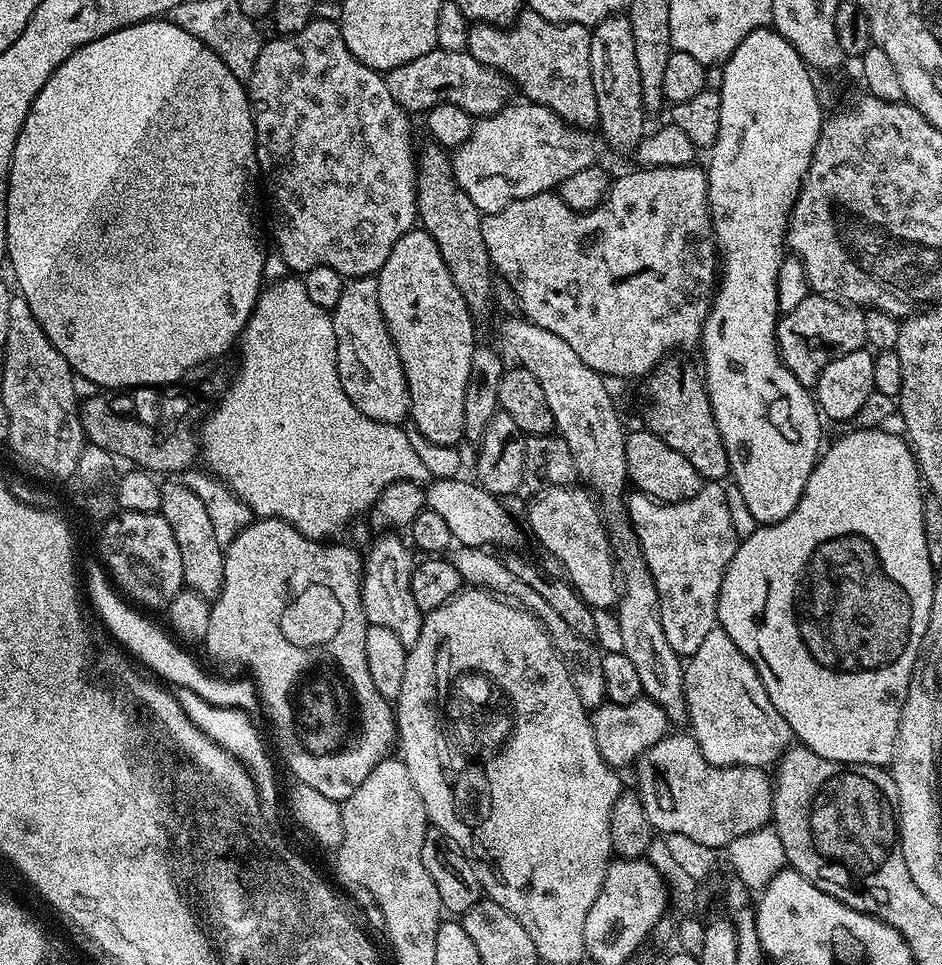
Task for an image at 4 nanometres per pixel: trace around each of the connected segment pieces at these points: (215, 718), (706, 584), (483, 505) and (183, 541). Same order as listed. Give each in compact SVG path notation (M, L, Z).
M176 687L172 690L175 701L182 707L182 712L186 714L190 722L194 723L196 729L202 730L208 738L216 745L226 749L236 760L243 763L244 768L251 776L256 791L258 791L258 802L262 810L262 818L272 828L280 828L280 808L282 812L282 798L278 796L278 780L274 762L266 748L266 744L255 725L253 717L248 716L242 710L234 710L232 707L211 706L210 702L205 702L201 697L185 687Z
M708 482L700 487L698 494L686 502L662 504L645 492L629 491L626 496L628 520L640 543L646 566L654 578L654 586L658 590L658 606L662 630L666 630L666 639L670 647L682 658L690 657L698 646L702 646L706 634L718 627L718 594L722 586L722 578L726 566L730 566L730 558L734 558L738 535L736 536L736 520L732 517L732 508L728 505L728 496L724 493L725 485L720 482Z
M433 479L427 485L428 500L424 500L424 492L419 483L405 482L391 484L381 494L379 500L372 505L370 517L380 530L396 530L399 524L411 525L411 522L420 511L427 507L433 508L438 514L442 514L446 526L450 526L450 534L457 545L465 548L488 548L497 544L503 550L512 550L517 547L520 540L520 528L516 520L503 508L497 497L491 496L485 488L473 482L471 479Z
M179 482L161 483L160 489L162 506L159 513L166 518L166 522L170 522L170 530L174 530L174 542L178 542L178 554L182 554L184 588L207 598L219 596L224 581L224 548L218 538L214 538L214 529L204 503Z

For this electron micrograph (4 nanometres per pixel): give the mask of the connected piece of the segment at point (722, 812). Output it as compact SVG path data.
M676 730L663 736L654 746L650 746L650 750L641 754L634 765L634 792L640 797L642 810L646 810L646 818L653 829L657 833L667 835L686 834L686 837L692 838L694 842L724 850L730 842L734 842L734 838L742 838L742 834L750 834L765 827L772 818L773 777L765 769L754 766L714 766L706 762L696 739L687 731L680 731L684 730Z

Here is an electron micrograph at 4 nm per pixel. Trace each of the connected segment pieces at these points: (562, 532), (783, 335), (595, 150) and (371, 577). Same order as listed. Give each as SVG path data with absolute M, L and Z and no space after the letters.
M552 486L528 508L528 528L536 540L561 564L563 575L594 610L611 609L614 588L608 585L610 576L610 545L598 500L587 487Z
M810 294L794 310L783 313L776 322L776 345L782 362L798 378L812 386L822 370L836 356L853 352L867 345L865 313L859 307L830 296Z
M508 103L493 116L479 117L473 123L470 138L466 138L466 142L462 142L462 146L451 153L452 176L458 186L470 194L470 202L474 202L481 214L497 212L515 200L559 189L560 183L570 178L570 174L578 174L578 170L591 168L599 161L596 159L600 156L602 140L595 131L570 125L541 104L516 103Z
M380 534L373 542L368 556L366 552L362 560L360 597L369 625L386 626L386 630L394 630L404 647L410 649L414 642L418 642L424 616L418 610L414 594L410 590L414 559L412 560L411 554L408 553L409 545L405 544L396 534Z

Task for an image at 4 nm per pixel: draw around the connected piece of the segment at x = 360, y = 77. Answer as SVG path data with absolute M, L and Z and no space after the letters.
M313 19L300 32L293 36L277 35L276 40L265 39L260 46L258 62L254 62L254 70L246 81L248 101L252 107L252 121L256 131L256 165L260 167L262 188L268 191L268 200L272 203L272 228L276 231L275 251L286 262L293 273L303 274L314 270L314 266L330 266L330 270L338 270L345 278L358 276L376 276L380 268L390 258L390 250L394 250L394 242L402 238L402 234L411 232L417 227L416 214L416 158L417 145L412 145L412 124L409 113L404 111L388 89L387 79L370 66L358 62L354 54L340 37L340 25L334 21Z

